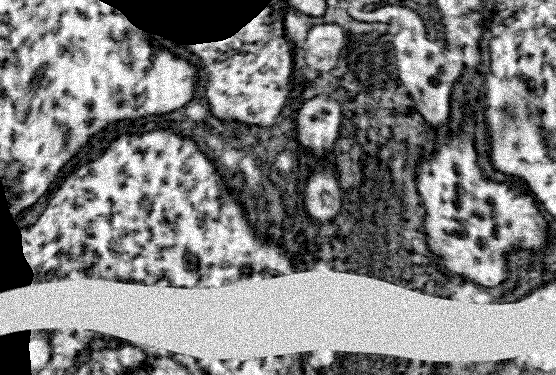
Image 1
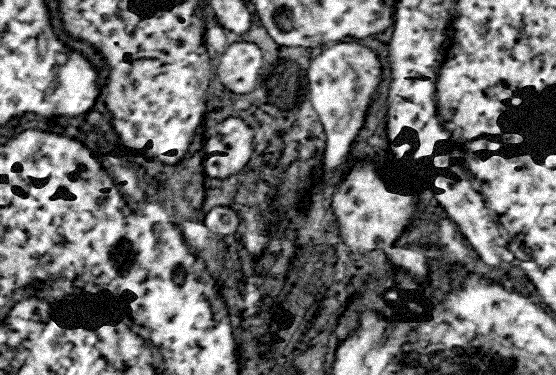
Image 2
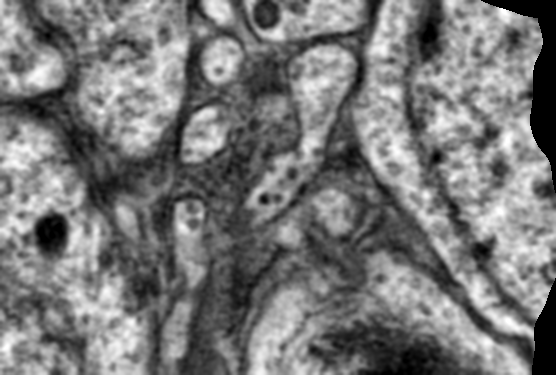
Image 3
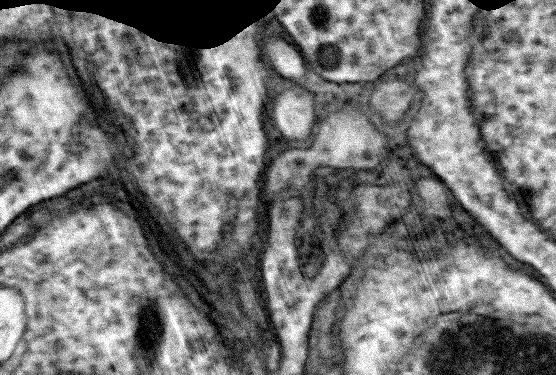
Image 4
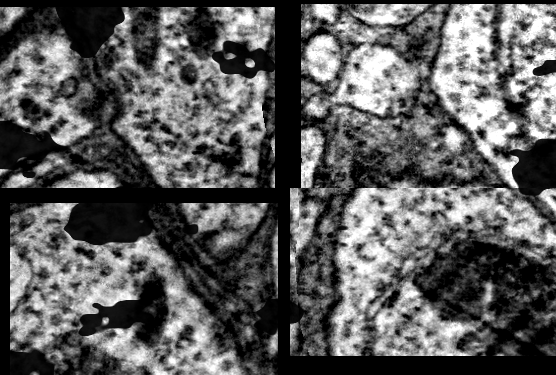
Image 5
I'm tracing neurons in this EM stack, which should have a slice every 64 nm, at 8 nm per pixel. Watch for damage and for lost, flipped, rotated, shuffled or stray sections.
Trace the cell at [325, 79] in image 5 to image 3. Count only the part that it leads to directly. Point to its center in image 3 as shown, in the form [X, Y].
[220, 60]

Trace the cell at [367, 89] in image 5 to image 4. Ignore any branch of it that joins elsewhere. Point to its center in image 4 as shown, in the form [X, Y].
[346, 140]

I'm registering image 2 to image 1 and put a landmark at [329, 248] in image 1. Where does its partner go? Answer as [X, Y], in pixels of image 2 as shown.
[263, 262]

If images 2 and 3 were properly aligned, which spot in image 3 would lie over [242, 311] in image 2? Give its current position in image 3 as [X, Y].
[166, 293]

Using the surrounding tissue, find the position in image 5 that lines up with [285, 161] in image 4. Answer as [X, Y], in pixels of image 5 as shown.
[309, 98]

